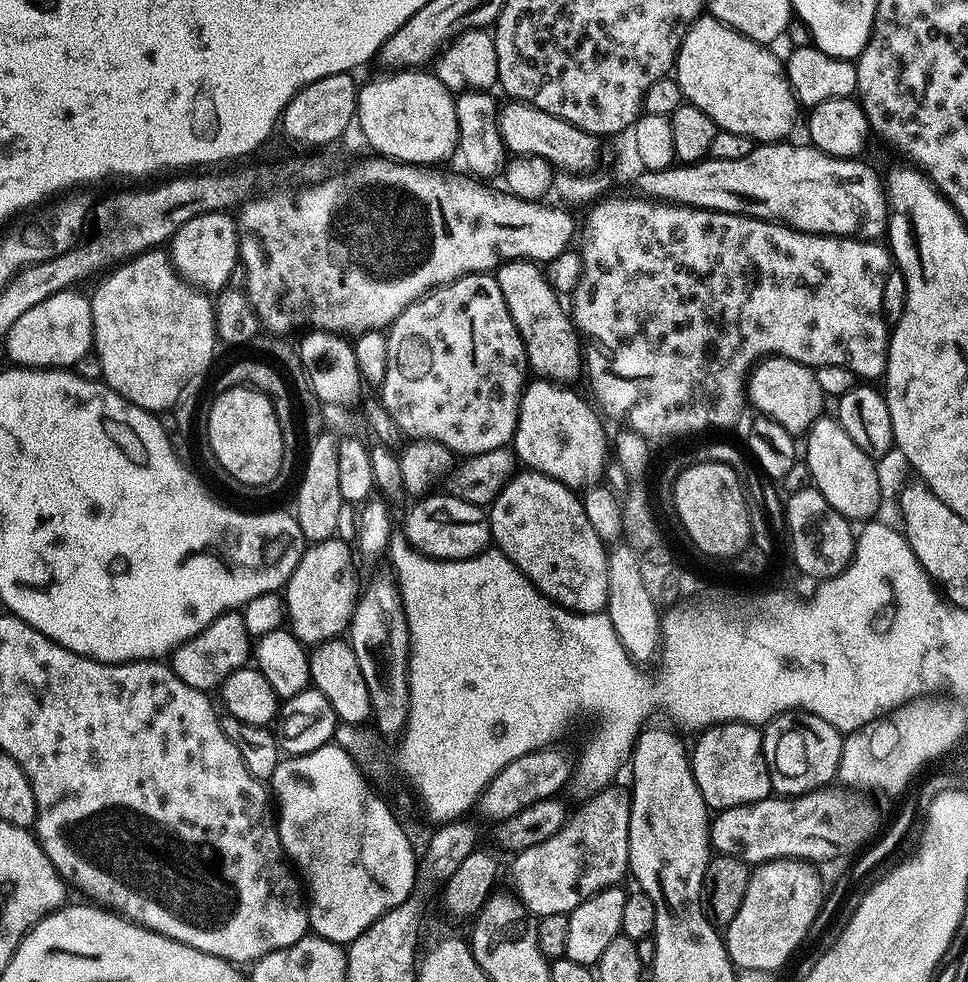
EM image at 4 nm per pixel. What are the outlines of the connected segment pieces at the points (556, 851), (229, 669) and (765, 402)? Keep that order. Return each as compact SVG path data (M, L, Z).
M604 786L576 813L569 815L556 833L524 851L517 851L512 864L515 893L533 917L569 913L603 888L621 883L628 866L628 835L632 793L627 787Z
M233 610L223 612L210 626L180 644L170 653L170 667L186 686L194 686L200 692L211 693L219 689L224 679L249 663L254 652L254 637L248 632L243 615Z
M775 354L761 359L753 367L746 385L746 396L751 407L753 404L759 413L771 416L794 438L803 437L825 411L826 397L818 386L815 371L807 364Z

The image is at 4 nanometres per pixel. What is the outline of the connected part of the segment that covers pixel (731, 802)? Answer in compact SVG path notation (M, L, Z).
M739 722L714 724L697 736L700 737L696 740L696 749L693 752L691 749L690 763L698 790L709 809L723 810L769 799L774 777L764 761L764 737L757 725Z

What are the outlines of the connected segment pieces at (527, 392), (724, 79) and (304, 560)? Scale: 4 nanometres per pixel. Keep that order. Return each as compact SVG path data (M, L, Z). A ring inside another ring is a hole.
M543 378L533 381L525 387L520 398L514 437L517 461L573 490L595 485L604 472L604 459L610 456L610 444L607 439L604 441L604 428L600 425L597 409L591 403L588 405L578 393L571 392L568 389L571 387Z
M702 14L696 21L688 27L688 32L684 36L684 40L680 44L680 53L676 56L674 65L674 78L680 87L680 95L687 103L698 106L698 110L702 110L706 114L710 114L710 118L716 124L717 129L733 132L739 136L743 136L752 142L780 142L792 132L792 127L796 124L796 108L798 109L798 101L796 95L792 93L792 87L788 81L788 74L785 65L778 57L772 53L771 47L758 43L748 36L743 36L741 32L735 32L728 24L722 23L711 14Z
M340 539L317 540L305 547L292 577L286 581L286 620L292 635L305 646L339 637L343 633L340 631L343 628L345 631L352 622L352 612L362 591L362 576L356 573L351 546Z

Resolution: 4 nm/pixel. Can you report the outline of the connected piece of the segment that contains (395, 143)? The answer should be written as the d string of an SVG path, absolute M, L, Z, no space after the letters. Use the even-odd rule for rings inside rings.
M396 70L385 80L372 80L359 89L354 116L358 122L360 119L360 132L373 153L389 160L400 160L403 164L436 166L441 163L439 160L457 151L460 135L454 93L431 71L424 71L428 70Z

